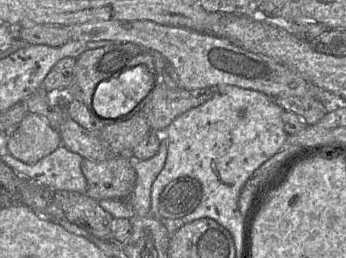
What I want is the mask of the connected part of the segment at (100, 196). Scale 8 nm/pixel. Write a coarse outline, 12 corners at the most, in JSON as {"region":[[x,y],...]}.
{"region":[[83,159],[86,195],[126,200],[136,183],[134,159]]}

